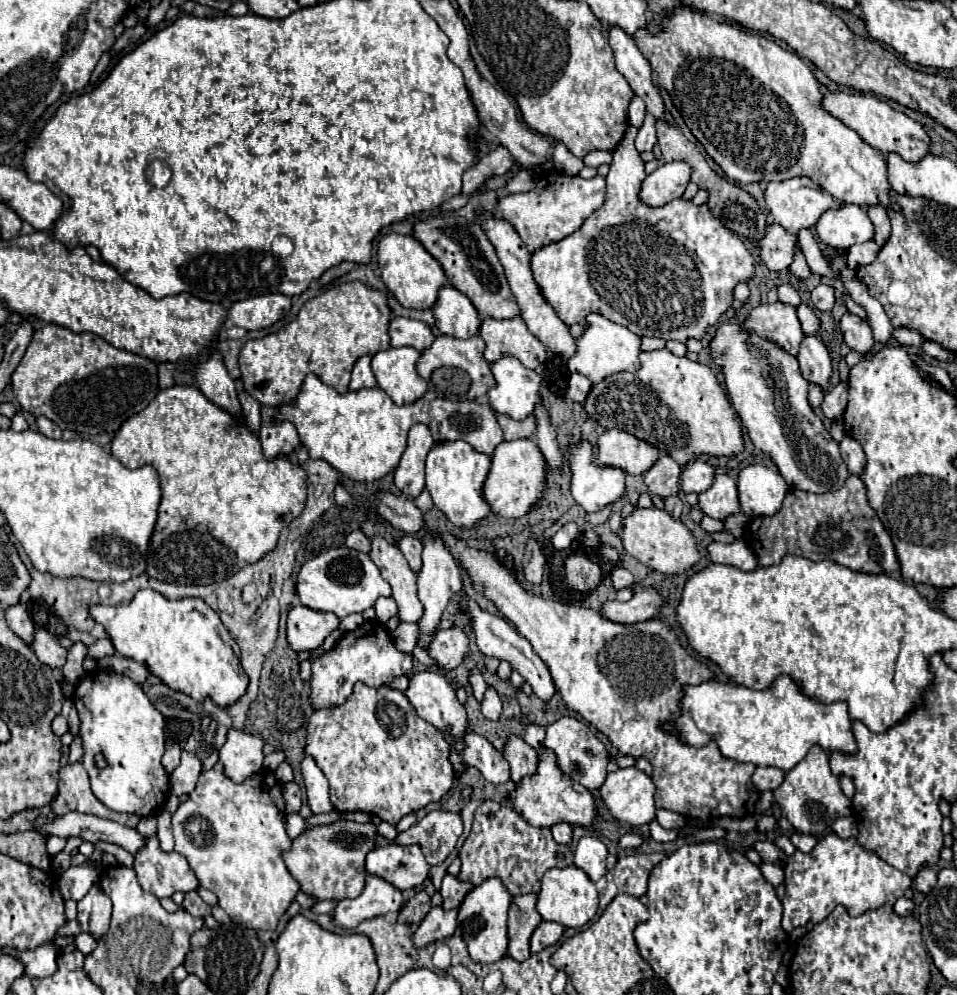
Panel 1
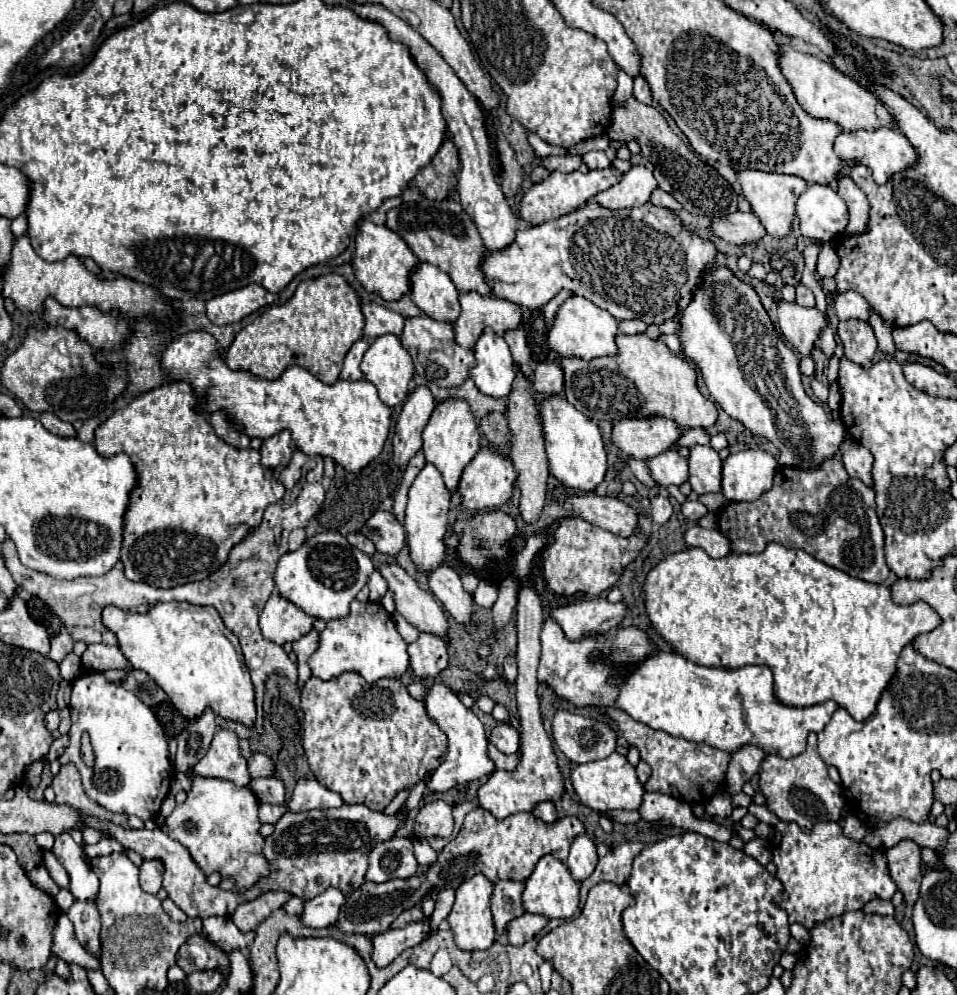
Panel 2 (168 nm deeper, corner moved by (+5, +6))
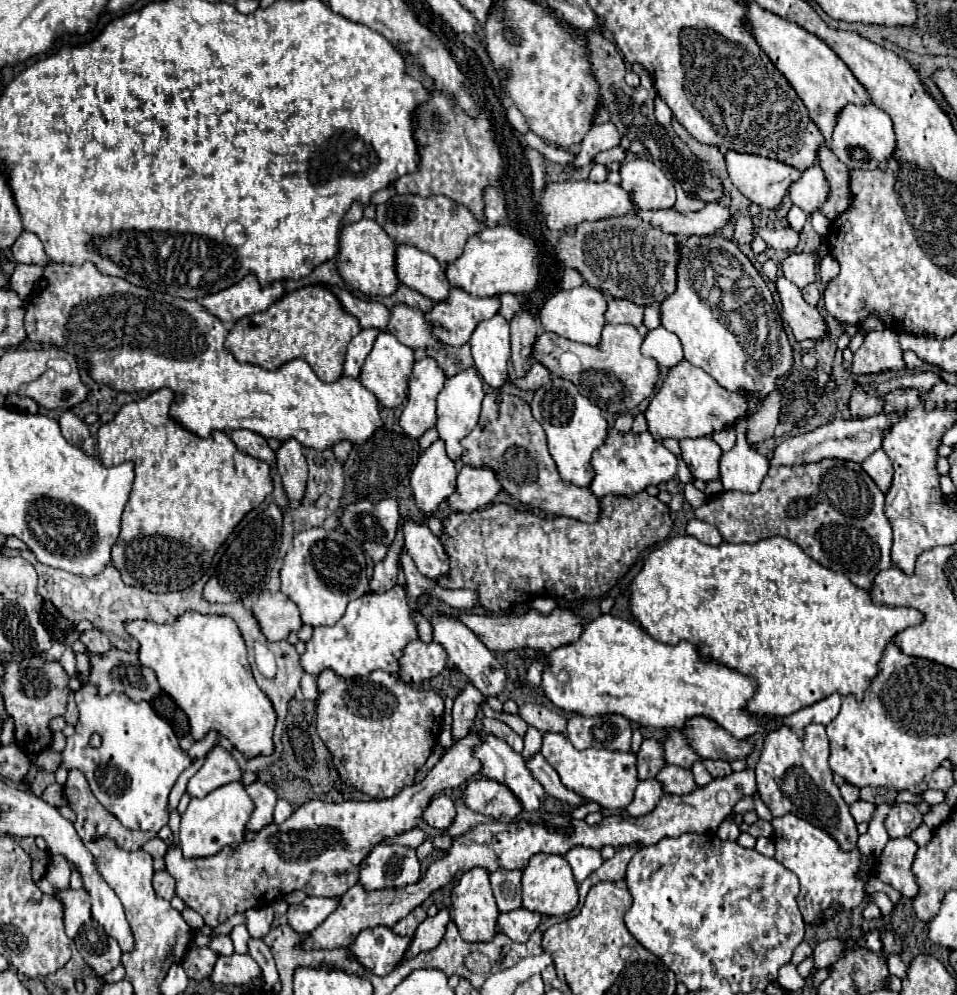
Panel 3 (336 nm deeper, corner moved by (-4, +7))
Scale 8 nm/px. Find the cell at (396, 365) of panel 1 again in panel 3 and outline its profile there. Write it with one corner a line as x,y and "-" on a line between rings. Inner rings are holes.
383,331
383,333
377,335
373,351
367,355
367,359
365,359
363,367
361,367
361,383
371,393
377,395
381,405
385,405
385,407
399,407
407,399
413,365
415,365
413,351
407,345
403,345
395,335
391,335
389,331

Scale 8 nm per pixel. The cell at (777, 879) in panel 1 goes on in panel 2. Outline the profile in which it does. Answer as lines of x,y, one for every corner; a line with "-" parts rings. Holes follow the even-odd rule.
754,838
752,842
746,842
744,844
744,852
748,854
748,856
752,856
752,858
756,858
760,864
768,864
770,860
772,860
772,854
770,854
770,850
768,850
768,844
766,844
766,840
762,840
762,838

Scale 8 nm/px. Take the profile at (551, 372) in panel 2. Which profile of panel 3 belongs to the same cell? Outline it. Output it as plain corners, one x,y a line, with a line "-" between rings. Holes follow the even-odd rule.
535,361
535,363
531,365
531,371
527,373
527,377
523,377
523,381
515,381
515,379
513,379
513,383
515,383
519,389
523,389
523,391
537,391
537,389
545,387
549,381
551,381
551,373
549,373
549,369
547,369
543,363
539,363
539,361

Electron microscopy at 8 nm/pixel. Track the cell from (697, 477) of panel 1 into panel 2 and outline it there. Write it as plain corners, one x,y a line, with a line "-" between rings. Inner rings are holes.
666,450
654,458
648,458
646,466
650,470
652,480
660,486
680,486
688,480
688,462
686,458
678,456
676,450

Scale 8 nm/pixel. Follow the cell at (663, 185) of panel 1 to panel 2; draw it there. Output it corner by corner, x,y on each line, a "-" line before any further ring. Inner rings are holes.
634,166
630,172
624,174
622,182
614,184
610,190
594,194
586,204
594,202
602,208
620,210
620,208
634,208
648,202
652,190
658,186
654,174
644,166

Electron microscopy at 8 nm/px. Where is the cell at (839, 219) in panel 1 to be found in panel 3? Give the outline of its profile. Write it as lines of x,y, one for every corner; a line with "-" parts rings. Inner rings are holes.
813,165
811,169
803,171
801,179
789,189
789,197
793,205
801,207
805,213
819,211
829,199
829,193
831,193
829,181
819,165

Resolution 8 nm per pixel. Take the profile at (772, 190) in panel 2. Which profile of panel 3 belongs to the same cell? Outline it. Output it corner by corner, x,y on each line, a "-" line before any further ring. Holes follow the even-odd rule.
725,153
725,161
727,161
727,171
729,177
733,181
733,185
755,205
759,205
761,209
769,209
775,211
781,207
783,197
789,193
791,183
799,181
801,173
797,169
793,169
791,165
783,165
779,161
771,161
765,157
755,157
755,155
741,155
741,153

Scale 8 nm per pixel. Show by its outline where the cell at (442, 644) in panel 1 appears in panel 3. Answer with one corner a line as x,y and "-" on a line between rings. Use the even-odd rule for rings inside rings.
411,641
403,651
403,661
399,661
399,679
409,685
419,685
435,675
439,675
447,665
447,651
439,643

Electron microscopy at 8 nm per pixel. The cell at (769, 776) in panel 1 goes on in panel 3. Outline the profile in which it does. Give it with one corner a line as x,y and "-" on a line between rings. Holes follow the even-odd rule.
695,717
683,733
701,759
723,759
733,763
737,759
747,759
755,751
755,745
749,739
737,739
703,717

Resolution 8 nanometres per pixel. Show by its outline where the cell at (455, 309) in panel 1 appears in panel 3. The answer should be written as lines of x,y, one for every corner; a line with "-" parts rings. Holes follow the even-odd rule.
411,245
397,247
397,275
401,283
429,297
433,303
447,301
449,297
451,283
445,275
445,267
429,253

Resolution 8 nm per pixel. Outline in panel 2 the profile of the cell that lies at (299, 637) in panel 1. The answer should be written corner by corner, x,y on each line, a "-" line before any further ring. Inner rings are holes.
272,594
260,614
262,636
274,644
298,640
312,630
312,624
312,616
308,616
304,610
300,610
280,594

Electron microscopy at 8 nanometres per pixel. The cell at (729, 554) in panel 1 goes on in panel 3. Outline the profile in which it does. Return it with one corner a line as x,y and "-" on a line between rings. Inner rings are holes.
699,519
689,521
689,525
687,525
687,535
699,539
699,541
705,543
705,545
721,545
721,543
723,543
723,537
721,537
719,529
715,529
715,525
705,523
705,521
699,521

